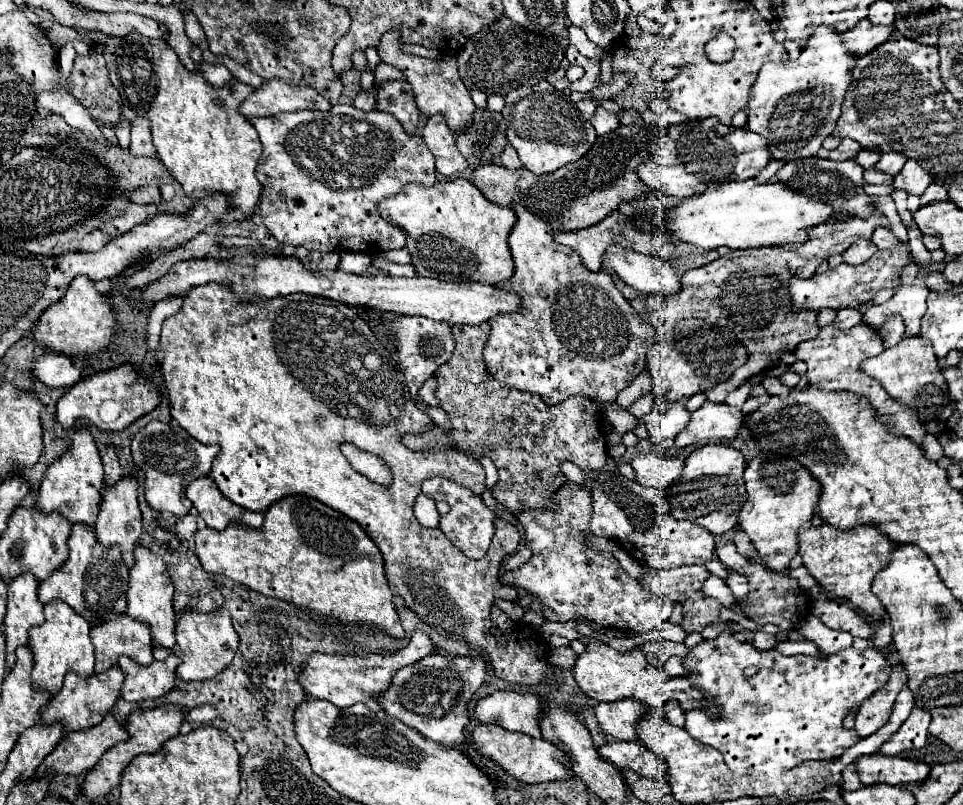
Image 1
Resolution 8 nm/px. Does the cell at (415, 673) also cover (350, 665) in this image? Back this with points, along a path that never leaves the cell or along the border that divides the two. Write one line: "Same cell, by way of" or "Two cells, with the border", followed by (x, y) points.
Two cells, with the border (381, 709), (377, 697), (388, 691), (396, 672), (406, 666), (410, 666), (410, 664), (415, 664), (418, 660), (429, 656), (433, 652)

